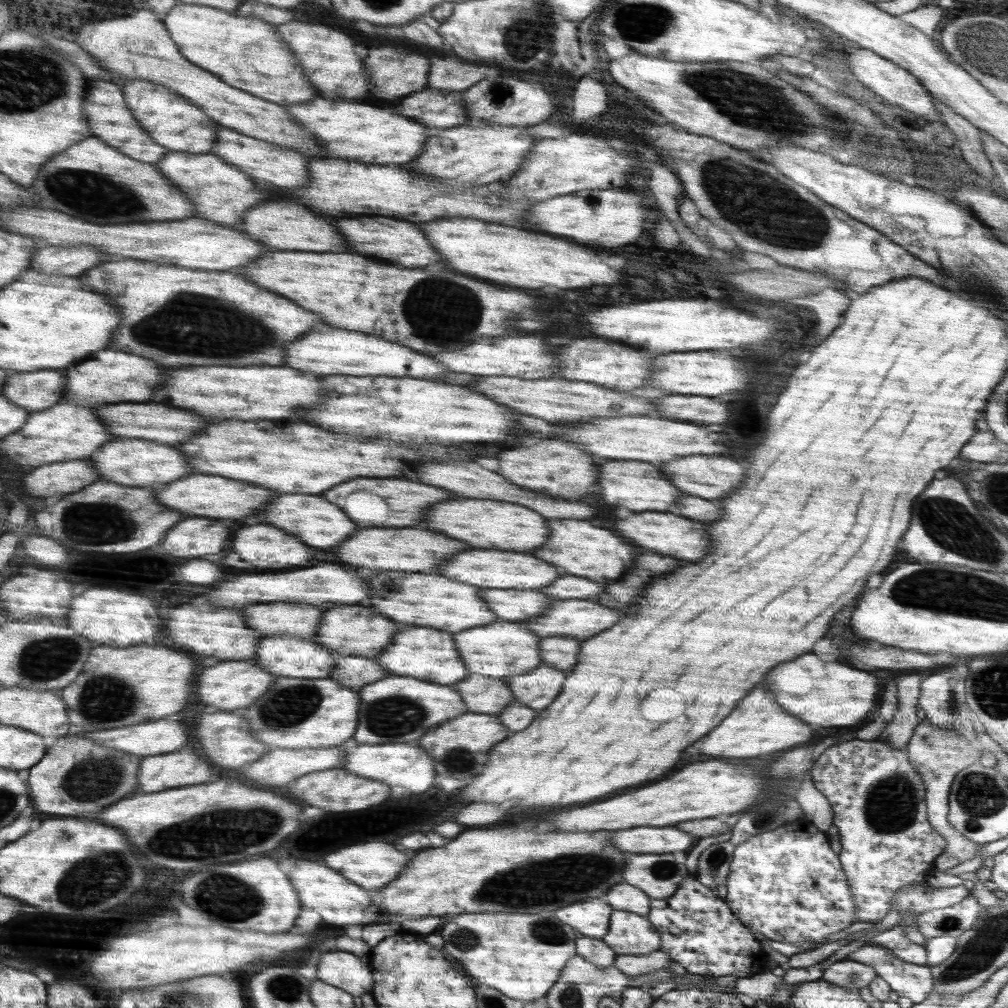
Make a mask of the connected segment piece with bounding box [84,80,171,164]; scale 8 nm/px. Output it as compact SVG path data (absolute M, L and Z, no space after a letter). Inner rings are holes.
M94 80L92 82L92 90L90 90L90 98L86 100L86 115L90 121L90 127L94 129L94 136L106 141L108 144L118 147L136 160L146 162L162 162L170 154L170 148L158 144L146 130L144 126L136 120L134 111L128 106L124 88L120 88L118 83L104 82L104 80Z

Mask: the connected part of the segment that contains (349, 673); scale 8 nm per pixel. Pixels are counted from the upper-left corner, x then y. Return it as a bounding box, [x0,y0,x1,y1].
[332,656,390,690]

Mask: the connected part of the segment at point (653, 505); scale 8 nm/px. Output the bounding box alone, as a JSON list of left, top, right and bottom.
[600,462,684,512]

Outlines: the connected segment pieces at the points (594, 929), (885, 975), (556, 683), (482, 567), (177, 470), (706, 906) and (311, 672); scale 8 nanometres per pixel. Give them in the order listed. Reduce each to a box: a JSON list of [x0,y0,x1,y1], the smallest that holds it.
[[554,898,613,939],[846,943,933,1003],[510,666,566,710],[442,550,566,588],[92,440,196,487],[646,876,763,979],[252,636,336,679]]

